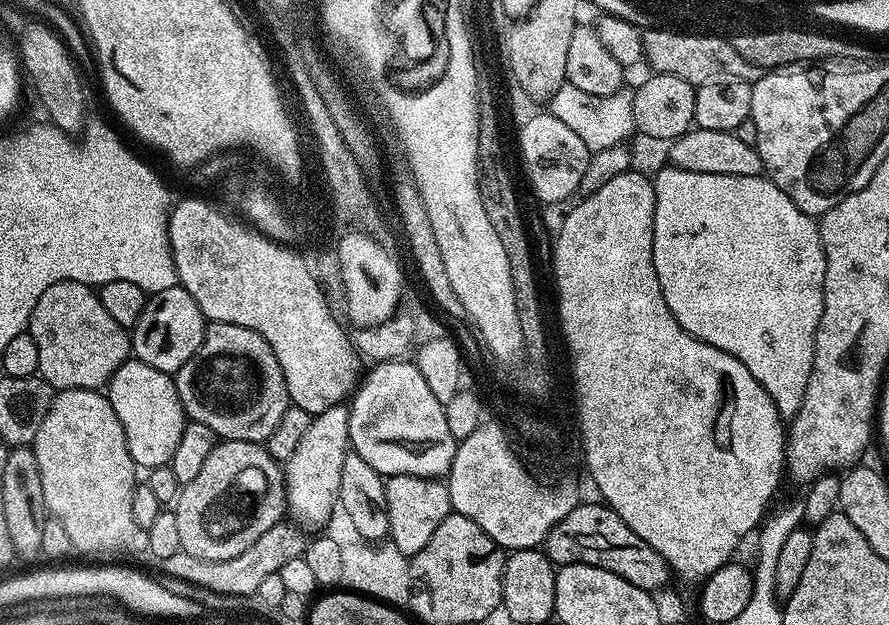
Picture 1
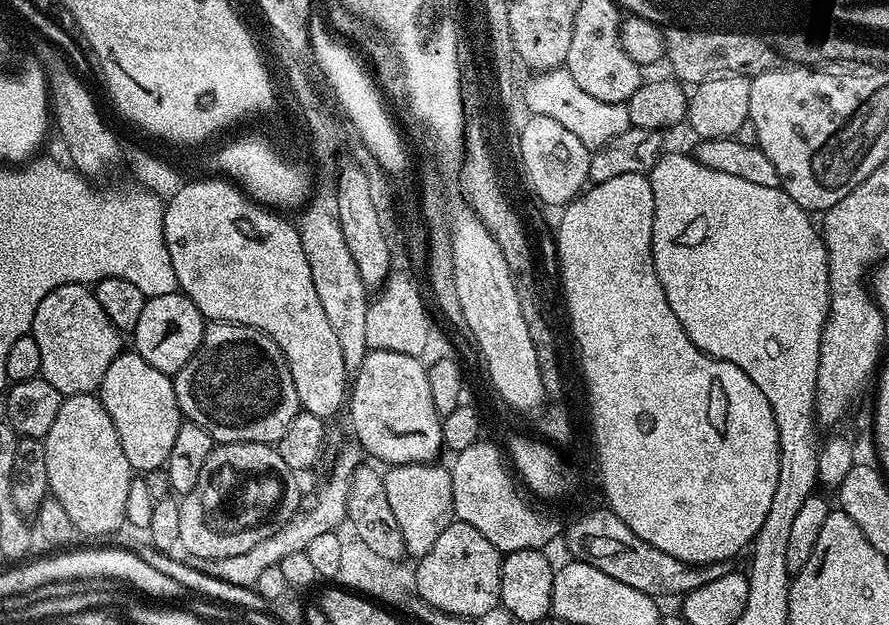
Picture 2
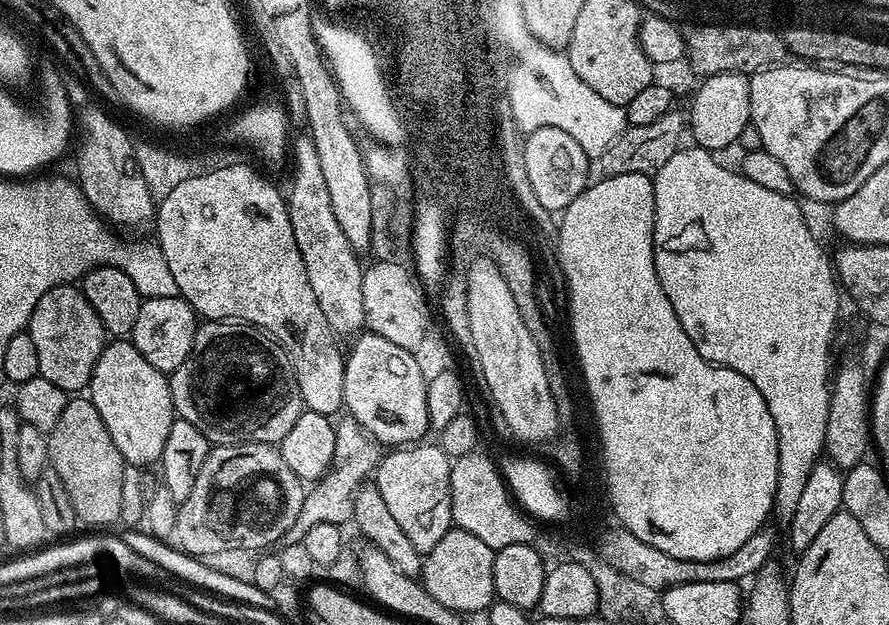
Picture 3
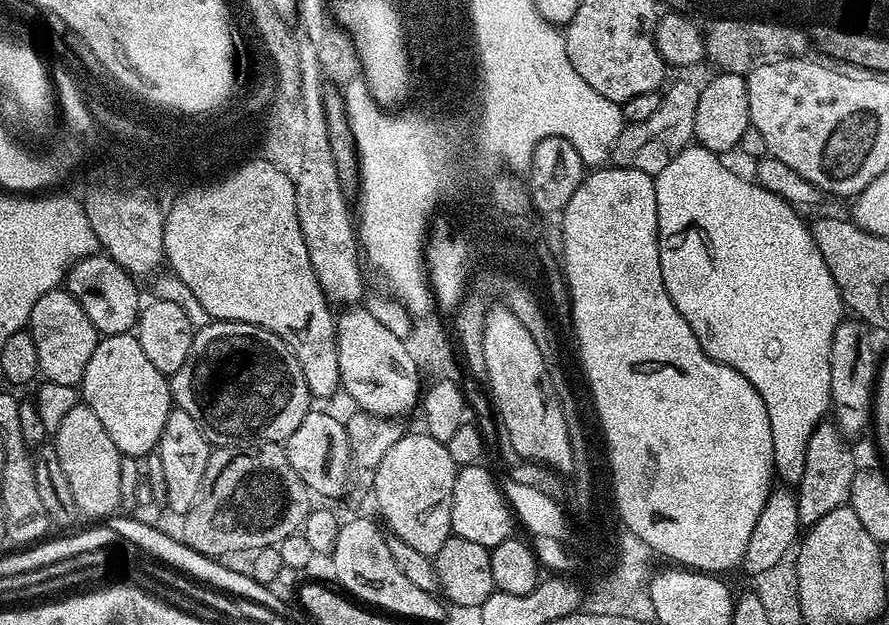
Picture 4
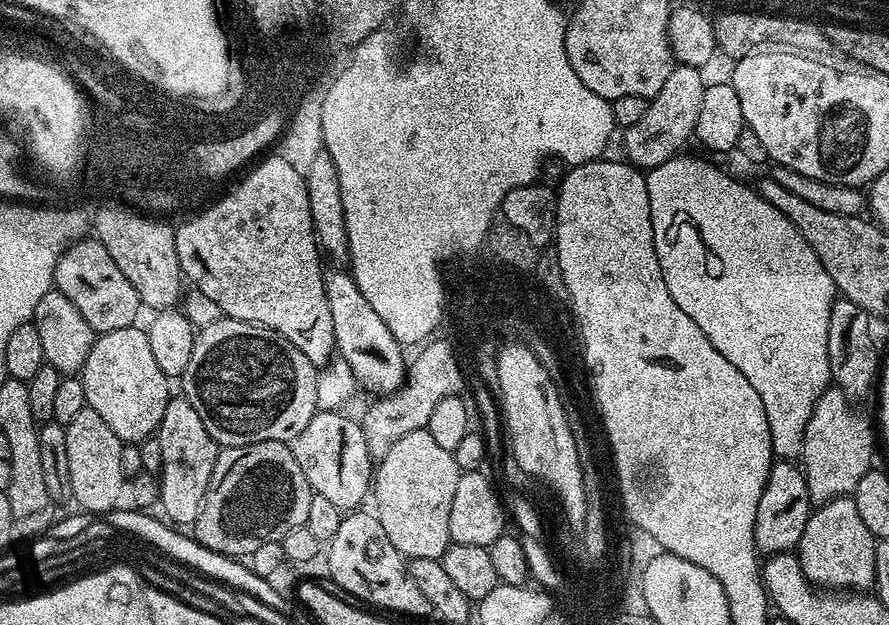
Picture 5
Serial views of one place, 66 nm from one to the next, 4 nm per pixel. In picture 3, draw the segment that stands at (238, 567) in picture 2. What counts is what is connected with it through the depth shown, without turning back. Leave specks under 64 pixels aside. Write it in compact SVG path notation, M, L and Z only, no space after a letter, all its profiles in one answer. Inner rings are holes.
M345 415L344 420L335 421L334 430L334 458L332 467L321 480L315 481L305 491L302 510L298 510L298 518L294 526L290 526L286 540L289 544L299 544L304 535L318 522L330 522L341 526L352 520L352 511L356 505L356 494L363 484L375 473L380 465L382 445L375 440L353 416Z

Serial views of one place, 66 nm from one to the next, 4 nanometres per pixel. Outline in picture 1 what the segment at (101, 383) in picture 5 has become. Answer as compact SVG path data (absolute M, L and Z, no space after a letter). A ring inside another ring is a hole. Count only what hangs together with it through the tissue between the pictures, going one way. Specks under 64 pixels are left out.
M129 358L122 366L118 366L118 370L108 381L106 395L110 406L114 406L114 412L118 414L118 420L122 422L126 446L137 469L171 465L174 449L182 438L186 423L175 379L167 372L154 370L154 366L146 366L146 362Z

